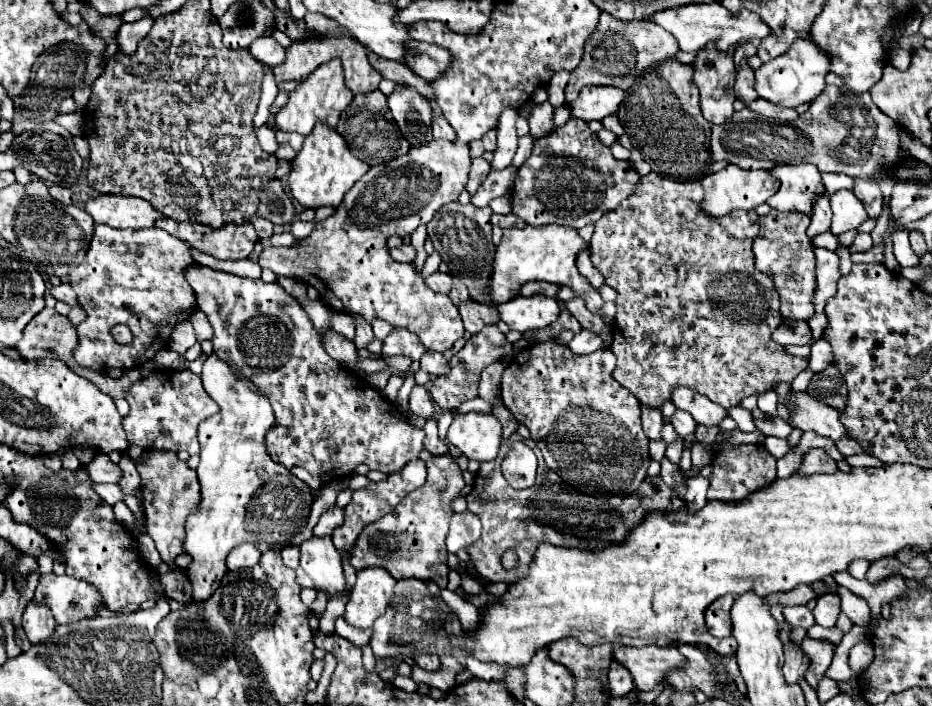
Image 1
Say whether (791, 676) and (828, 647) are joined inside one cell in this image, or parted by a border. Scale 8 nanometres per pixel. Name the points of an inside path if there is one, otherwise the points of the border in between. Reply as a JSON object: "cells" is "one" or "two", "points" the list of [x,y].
{"cells":"two","points":[[800,644],[802,650],[809,656],[809,659],[811,660],[810,665],[806,670],[805,676]]}

